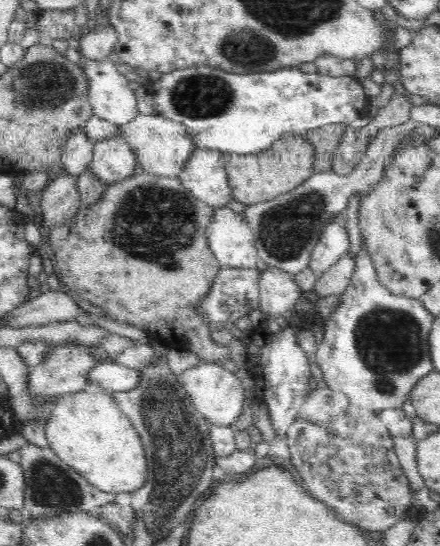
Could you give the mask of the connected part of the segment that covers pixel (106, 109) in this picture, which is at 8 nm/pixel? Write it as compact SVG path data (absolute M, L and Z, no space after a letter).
M113 56L103 60L83 58L81 67L90 81L88 101L91 108L93 108L95 116L119 125L119 128L121 128L139 114L134 90L128 84L130 75L124 68L118 65Z

